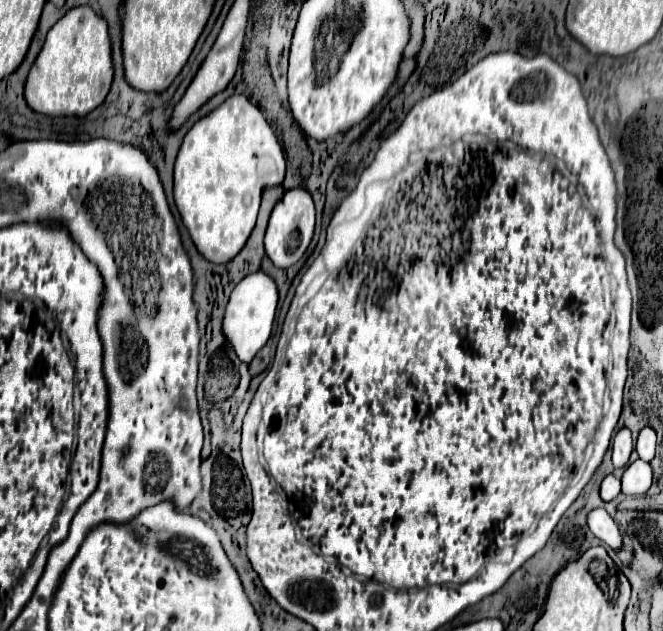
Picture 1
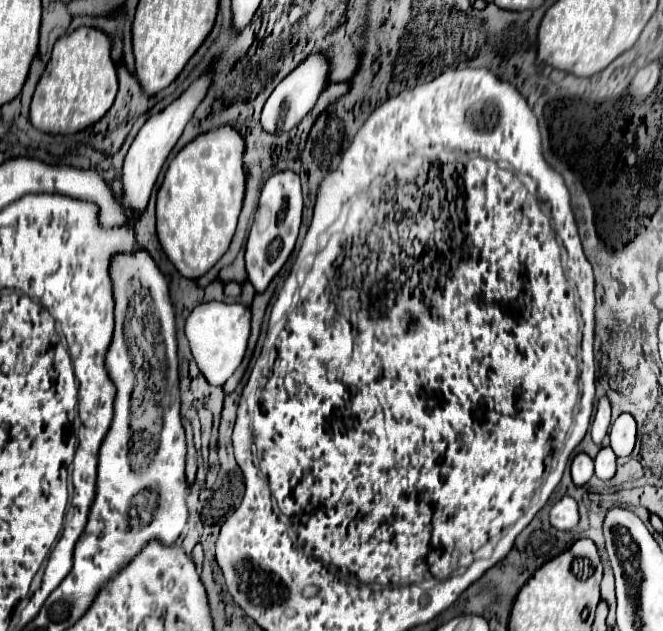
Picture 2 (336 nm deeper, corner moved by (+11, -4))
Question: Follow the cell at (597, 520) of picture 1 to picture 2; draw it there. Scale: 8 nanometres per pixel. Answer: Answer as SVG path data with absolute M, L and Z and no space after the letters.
M562 497L552 509L550 509L550 523L560 531L570 531L578 525L580 513L578 503L572 497Z

